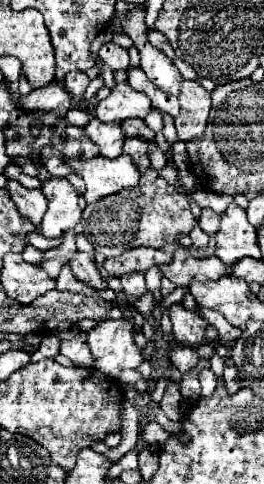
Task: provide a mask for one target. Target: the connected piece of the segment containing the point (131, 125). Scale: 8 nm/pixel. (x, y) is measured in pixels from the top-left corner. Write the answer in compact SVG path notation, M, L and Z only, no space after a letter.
M125 119L121 123L123 131L127 137L141 137L145 141L153 141L155 139L155 131L151 131L143 119Z

